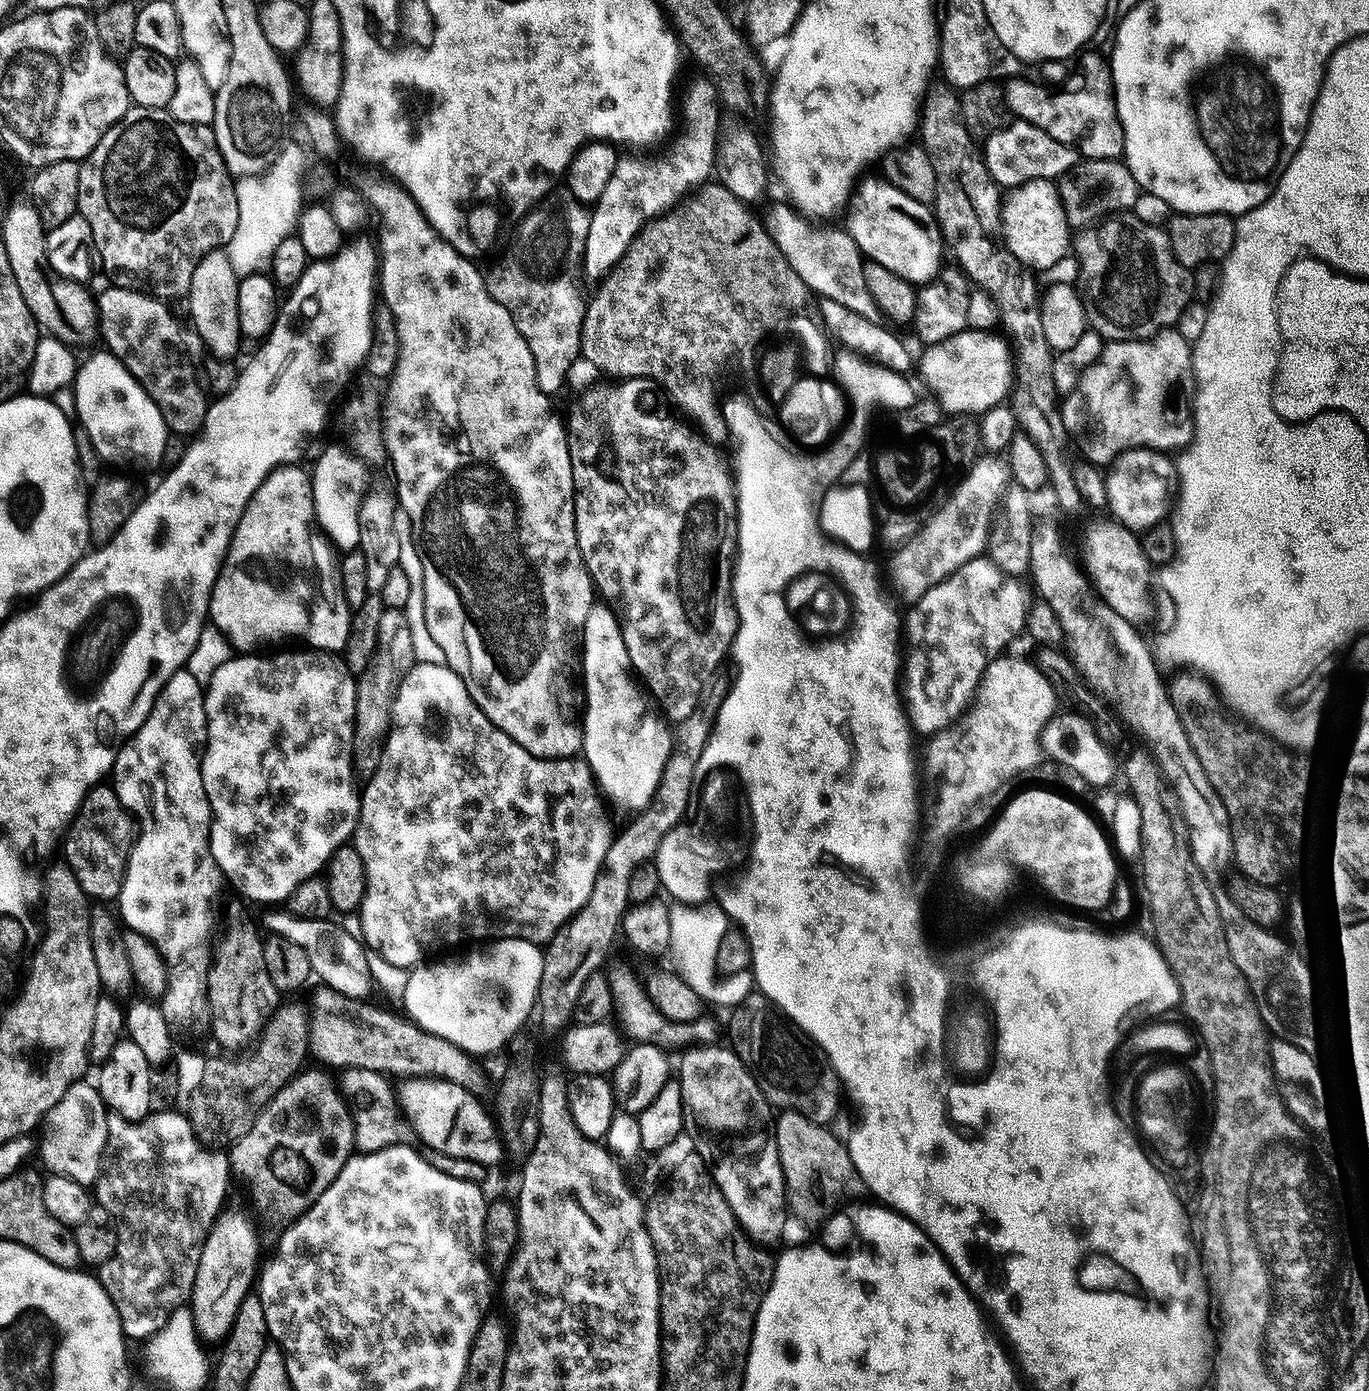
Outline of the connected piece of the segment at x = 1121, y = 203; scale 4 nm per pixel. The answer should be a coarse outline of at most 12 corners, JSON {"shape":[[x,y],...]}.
{"shape":[[1081,159],[1058,181],[1069,229],[1132,210],[1123,159]]}

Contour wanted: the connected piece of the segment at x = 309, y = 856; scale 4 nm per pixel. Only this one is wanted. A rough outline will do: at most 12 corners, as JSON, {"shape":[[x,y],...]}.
{"shape":[[320,648],[206,685],[210,850],[248,900],[360,822],[357,677]]}

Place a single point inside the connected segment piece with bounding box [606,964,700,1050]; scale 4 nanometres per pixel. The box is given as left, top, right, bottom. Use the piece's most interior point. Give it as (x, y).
(639, 1017)

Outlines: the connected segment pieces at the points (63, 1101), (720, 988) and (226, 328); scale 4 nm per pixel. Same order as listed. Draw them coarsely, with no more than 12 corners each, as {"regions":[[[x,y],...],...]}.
{"regions":[[[77,1082],[48,1111],[38,1156],[53,1176],[95,1185],[108,1114]],[[714,902],[675,903],[668,956],[705,1003],[733,1008],[753,991],[751,971],[717,982],[728,919]],[[227,251],[194,266],[186,297],[203,347],[217,360],[240,348],[240,281]]]}

